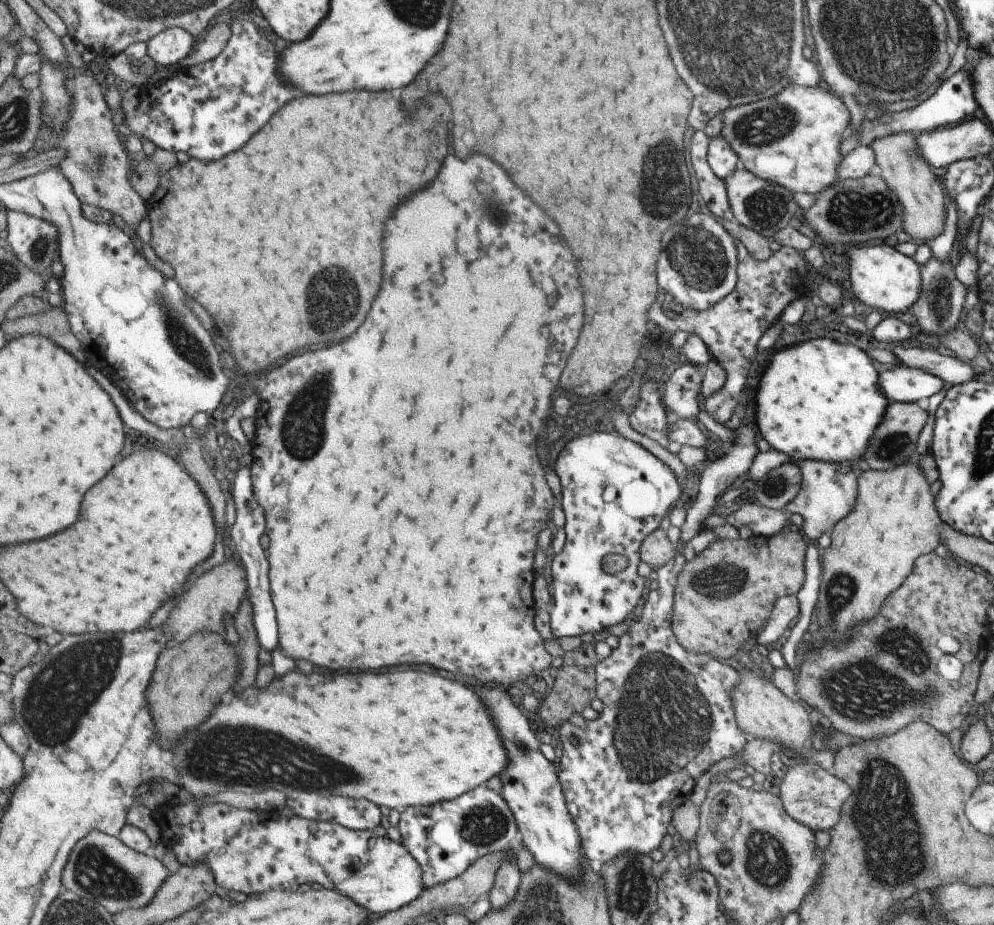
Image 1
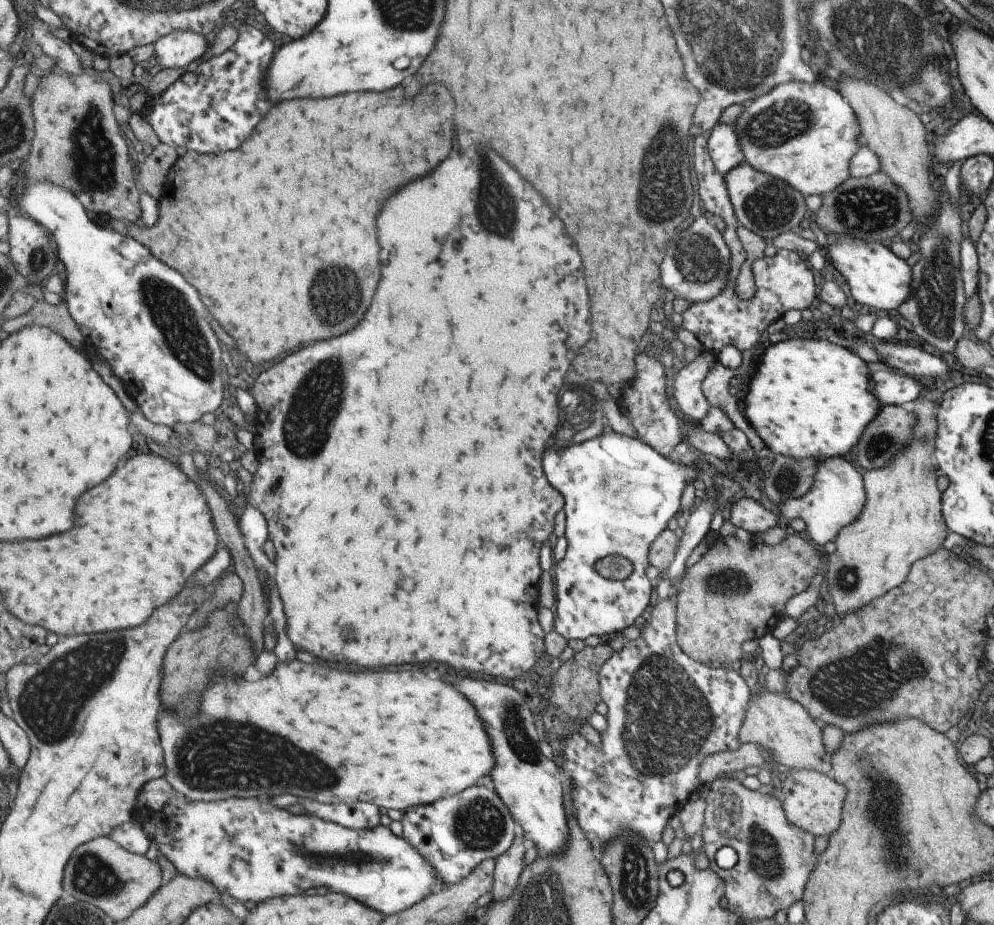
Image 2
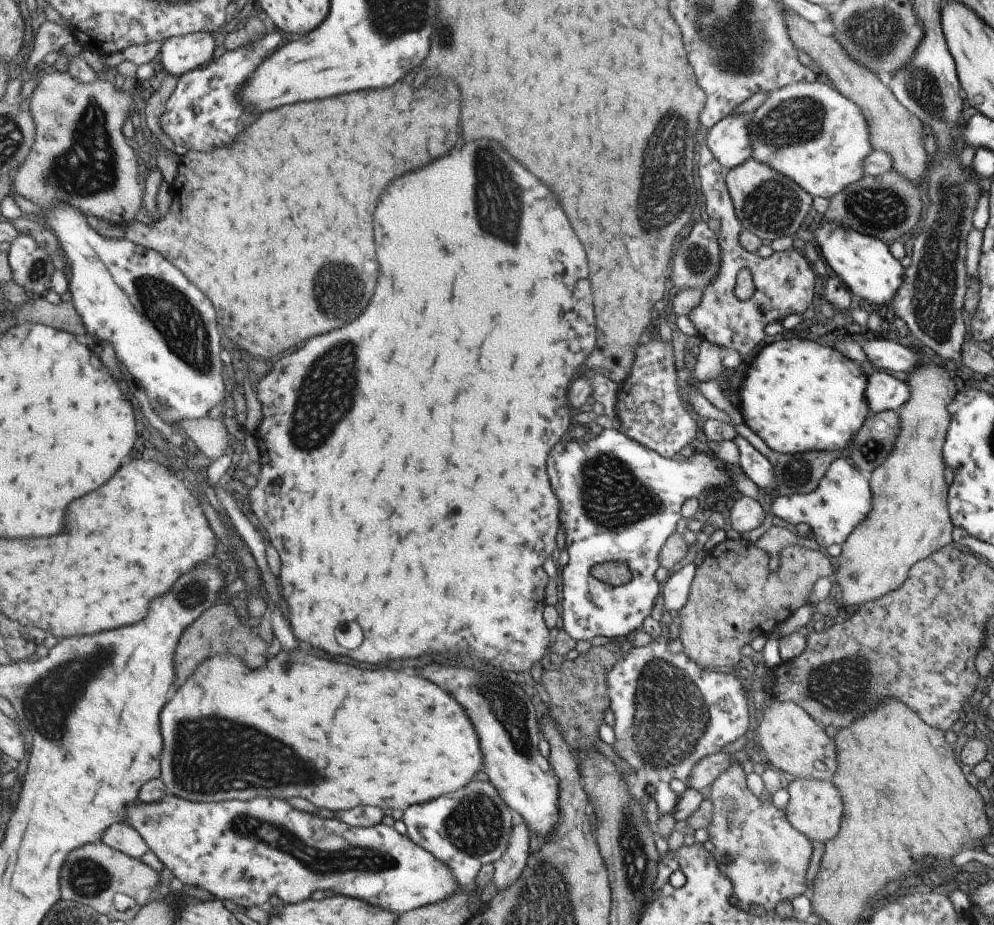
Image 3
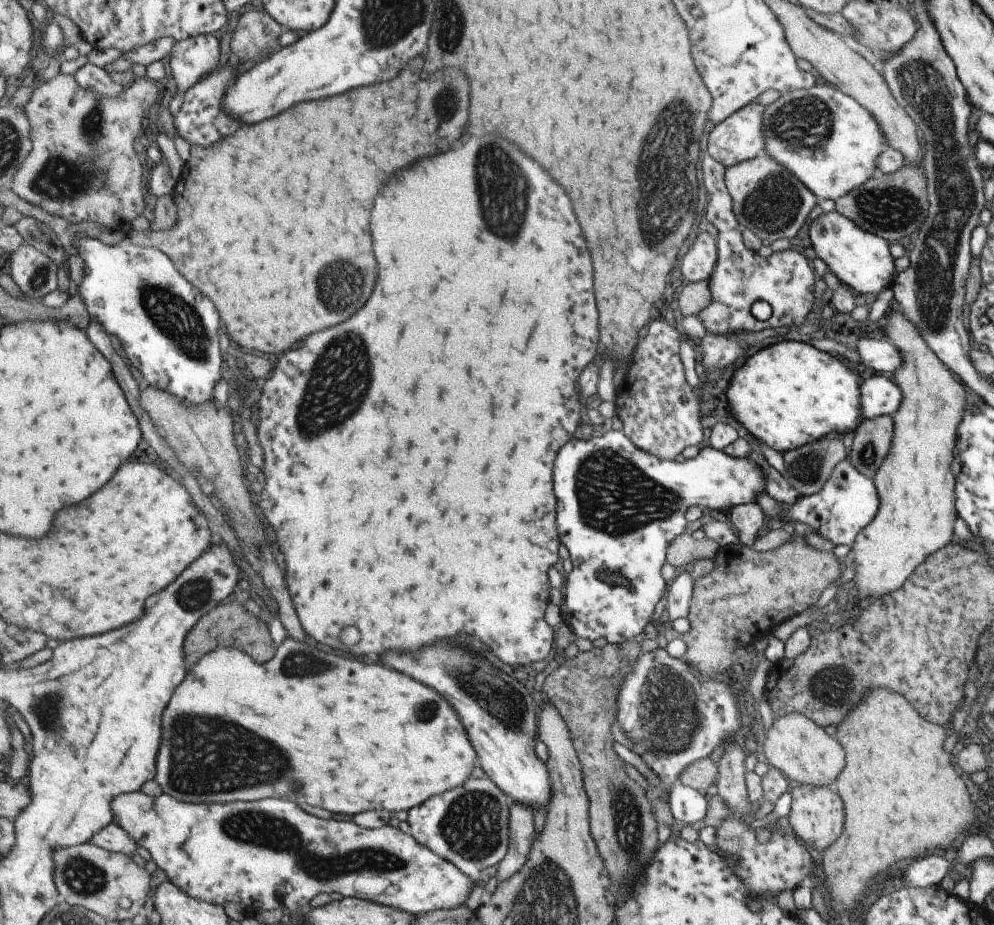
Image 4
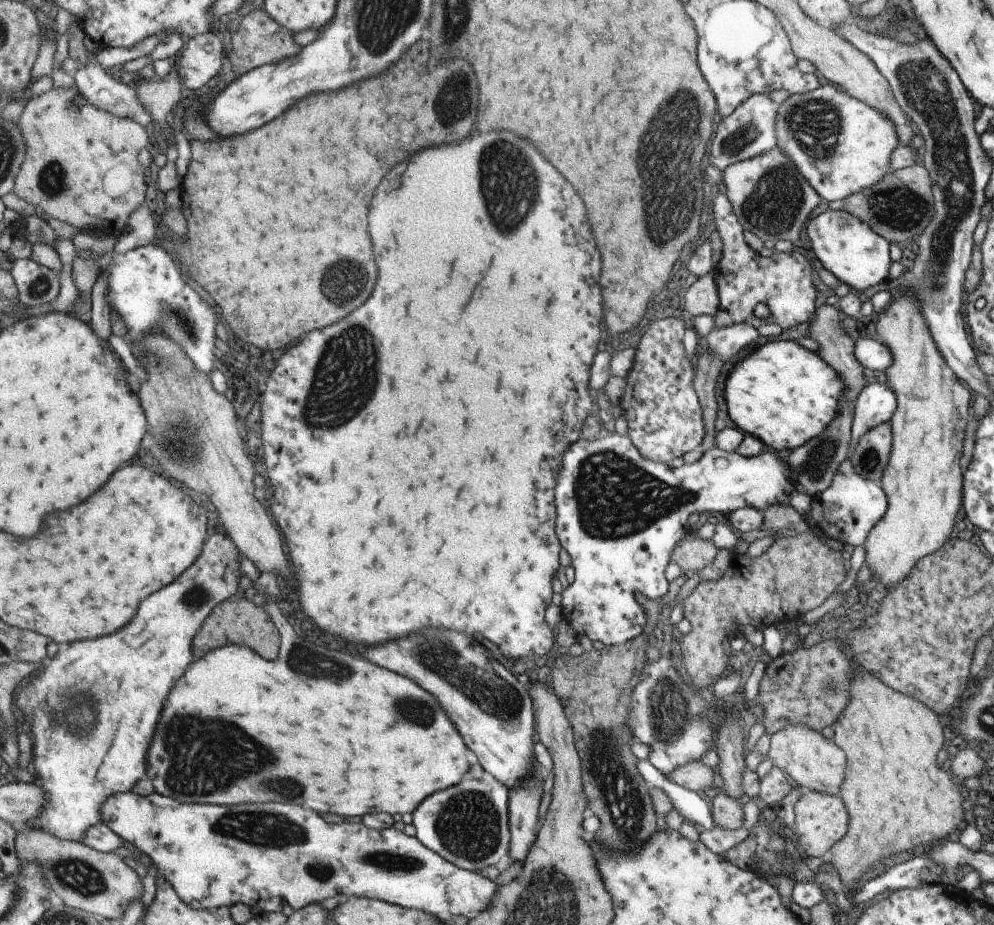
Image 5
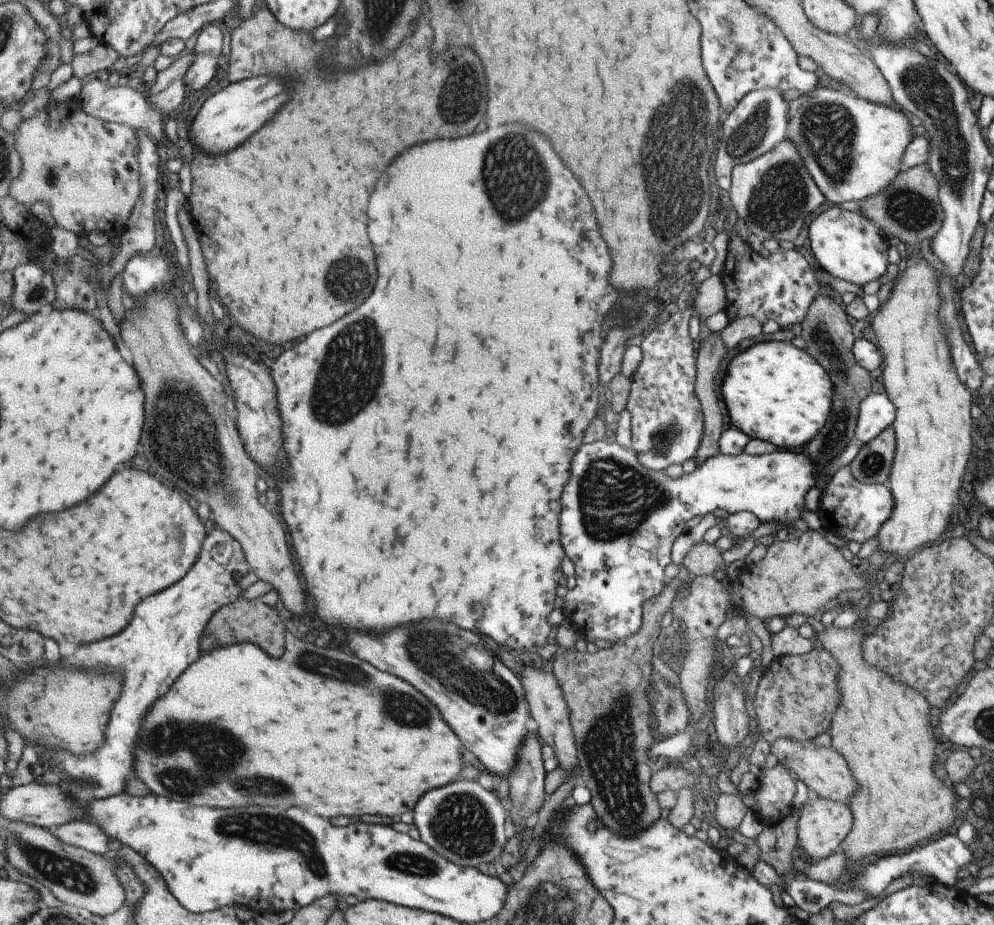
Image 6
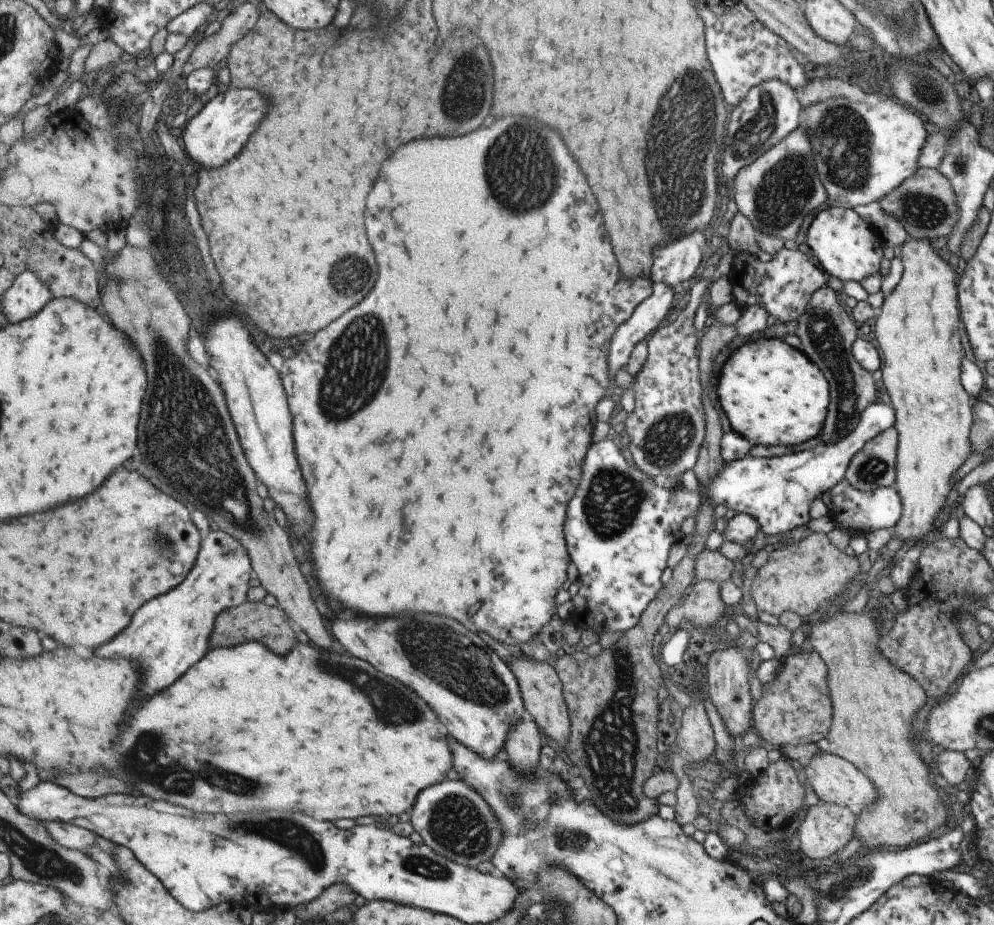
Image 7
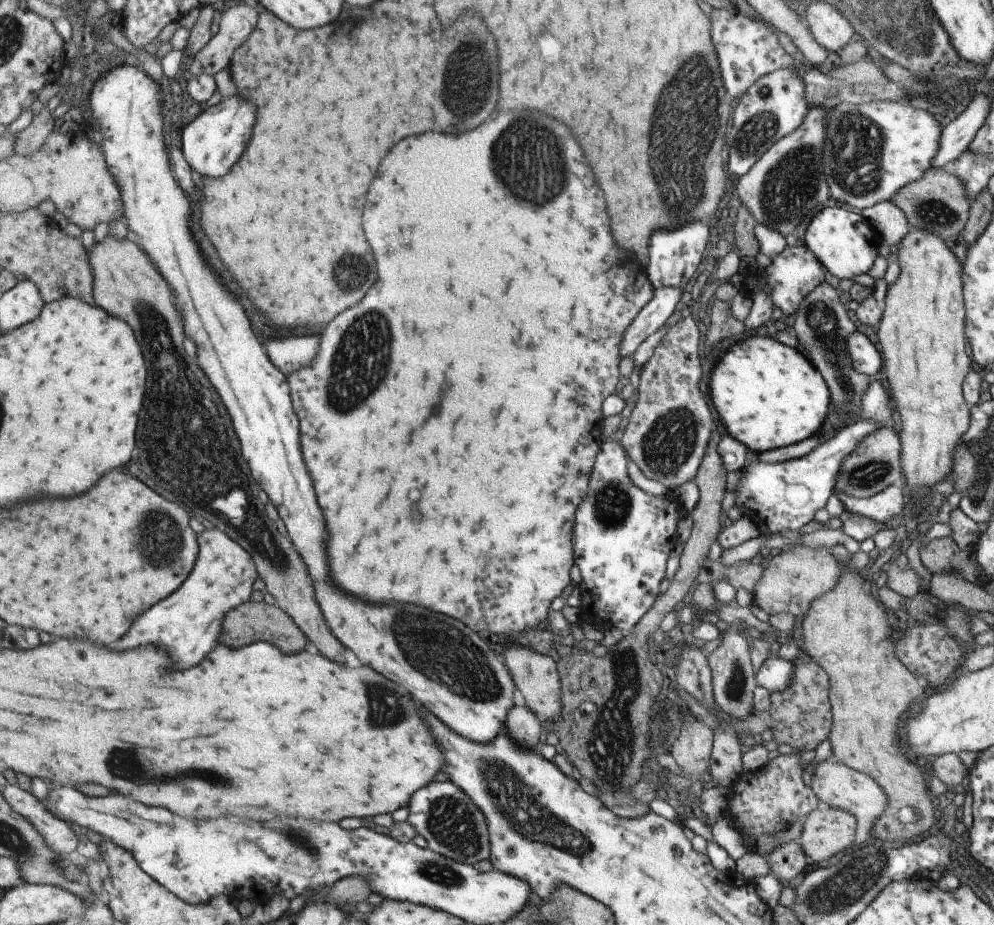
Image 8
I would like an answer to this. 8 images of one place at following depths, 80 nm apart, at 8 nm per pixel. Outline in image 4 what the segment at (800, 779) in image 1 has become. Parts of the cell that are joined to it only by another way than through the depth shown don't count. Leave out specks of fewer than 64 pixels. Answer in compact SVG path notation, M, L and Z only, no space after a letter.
M797 785L789 790L791 804L788 825L802 844L814 853L823 852L841 834L844 825L844 806L834 789L814 787L813 785Z

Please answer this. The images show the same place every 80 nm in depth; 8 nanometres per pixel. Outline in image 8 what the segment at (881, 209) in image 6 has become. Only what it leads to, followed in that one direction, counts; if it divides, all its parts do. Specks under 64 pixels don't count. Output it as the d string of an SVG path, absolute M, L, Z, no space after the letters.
M945 168L927 169L918 181L907 183L896 194L896 201L893 204L901 209L909 228L930 232L944 240L962 232L966 225L970 200L966 197L964 184Z

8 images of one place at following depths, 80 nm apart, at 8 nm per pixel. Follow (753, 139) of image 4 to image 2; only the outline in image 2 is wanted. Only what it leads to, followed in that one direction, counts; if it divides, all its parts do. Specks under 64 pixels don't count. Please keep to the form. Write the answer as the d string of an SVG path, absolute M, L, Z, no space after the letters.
M729 123L715 124L707 138L707 145L713 166L722 175L744 160L735 129Z

